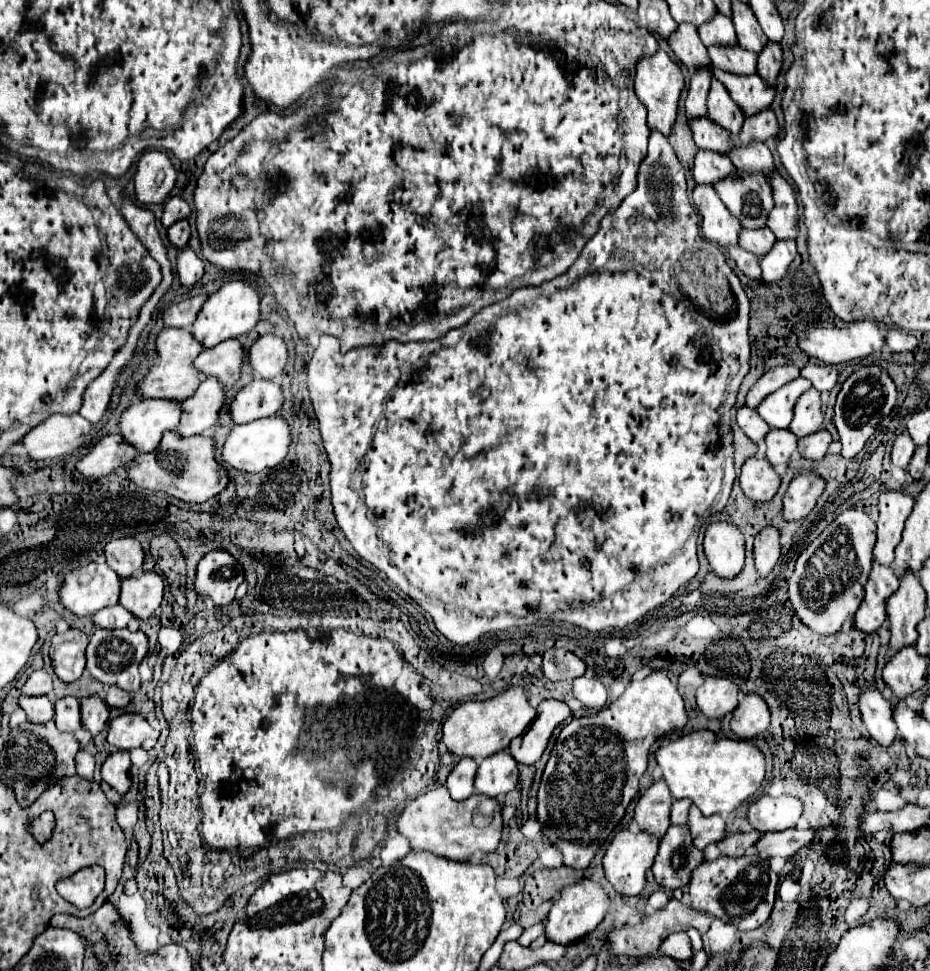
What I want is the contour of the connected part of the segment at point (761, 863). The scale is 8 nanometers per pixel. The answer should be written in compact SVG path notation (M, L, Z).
M747 854L739 858L727 858L719 856L717 860L705 860L701 866L697 866L691 874L691 906L703 912L711 912L715 918L721 918L723 922L729 922L737 926L739 930L755 930L759 928L771 914L777 886L779 886L779 876L769 868L767 860L757 860L755 864L747 862Z

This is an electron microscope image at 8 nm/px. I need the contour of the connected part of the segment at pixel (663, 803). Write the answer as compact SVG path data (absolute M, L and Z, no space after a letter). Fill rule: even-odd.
M663 780L653 782L637 800L635 820L641 830L647 830L655 836L665 834L669 828L669 812L671 812L671 792Z

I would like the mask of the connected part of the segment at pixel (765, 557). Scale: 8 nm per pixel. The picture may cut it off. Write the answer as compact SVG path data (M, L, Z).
M767 526L755 536L753 554L755 554L755 566L757 566L759 576L767 576L779 560L779 554L781 554L779 534L781 534L779 528Z

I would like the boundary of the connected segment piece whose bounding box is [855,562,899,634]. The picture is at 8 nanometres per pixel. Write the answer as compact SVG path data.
M873 562L869 580L865 584L865 596L861 600L855 618L855 624L861 632L871 634L883 624L887 616L885 610L887 598L897 590L897 586L899 586L899 578L895 578L891 566L879 566L879 562Z

